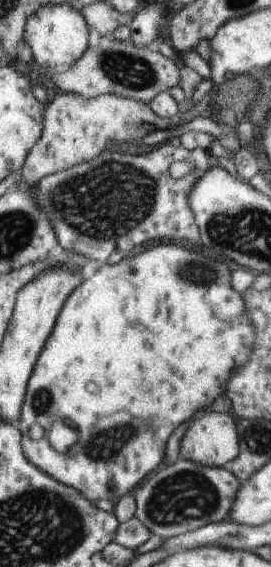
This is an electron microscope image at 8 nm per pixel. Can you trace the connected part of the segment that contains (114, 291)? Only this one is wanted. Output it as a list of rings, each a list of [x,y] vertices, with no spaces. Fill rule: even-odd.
[[[168,242],[167,244],[154,244],[146,249],[140,250],[133,256],[123,257],[119,262],[109,265],[104,264],[98,268],[91,277],[82,279],[82,281],[68,294],[59,309],[54,325],[50,330],[50,335],[46,338],[38,357],[36,358],[32,373],[26,384],[24,399],[20,406],[19,419],[16,421],[20,432],[20,445],[22,453],[34,467],[37,467],[48,477],[55,479],[61,484],[74,489],[75,492],[82,494],[90,501],[97,501],[102,498],[116,500],[119,496],[128,491],[148,473],[154,469],[164,457],[165,443],[168,439],[168,433],[174,431],[180,423],[189,421],[195,413],[210,411],[210,405],[218,396],[224,395],[228,378],[231,376],[232,369],[241,368],[248,360],[253,348],[255,329],[251,324],[251,319],[245,308],[245,301],[241,293],[236,292],[230,286],[230,272],[234,267],[229,263],[222,263],[214,257],[206,257],[201,248],[194,246],[178,245]],[[68,419],[72,425],[78,427],[80,433],[80,445],[76,443],[68,453],[56,453],[50,449],[46,441],[45,431],[54,423],[54,421],[64,421]],[[144,433],[148,433],[150,441],[154,441],[156,447],[148,447],[148,455],[138,455],[132,457],[134,449],[144,443]]]

